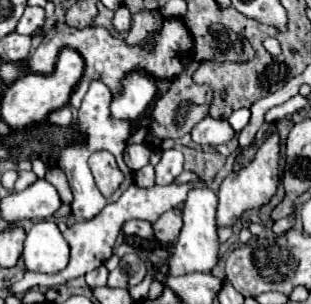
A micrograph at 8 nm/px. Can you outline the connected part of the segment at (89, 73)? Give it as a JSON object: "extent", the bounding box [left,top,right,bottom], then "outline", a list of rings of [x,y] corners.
{"extent":[29,16,193,110],"outline":[[[163,16],[161,28],[157,32],[153,32],[147,40],[143,40],[137,46],[129,46],[123,38],[111,36],[109,30],[103,28],[103,26],[87,26],[83,30],[79,30],[79,28],[71,28],[67,24],[57,24],[47,34],[47,38],[43,38],[41,46],[31,56],[29,68],[33,72],[37,72],[37,74],[53,72],[57,54],[59,54],[59,50],[63,46],[69,46],[69,48],[77,50],[85,60],[83,82],[79,82],[79,86],[71,94],[71,108],[75,108],[75,110],[79,108],[79,104],[81,104],[81,100],[83,100],[83,96],[87,92],[89,80],[103,80],[103,84],[111,90],[111,94],[119,96],[121,94],[121,80],[129,72],[135,70],[135,72],[143,72],[143,74],[147,74],[151,78],[173,80],[185,70],[185,64],[193,56],[193,38],[191,38],[191,32],[189,32],[185,20],[179,18],[179,16]]]}

